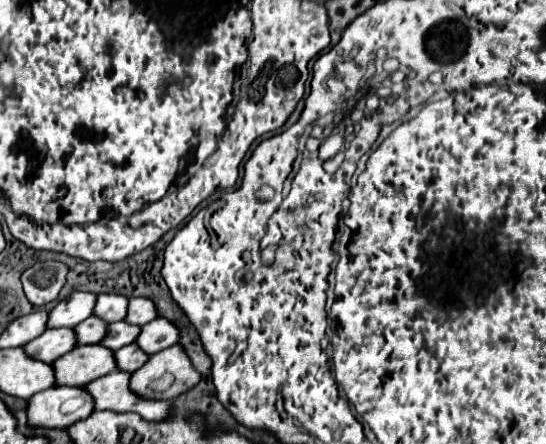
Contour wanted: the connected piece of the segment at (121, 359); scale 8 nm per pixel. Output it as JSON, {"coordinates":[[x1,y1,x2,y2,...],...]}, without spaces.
{"coordinates":[[130,343,128,347,114,351,114,355,116,355,116,369,126,371,126,373,134,373,148,359,148,355,144,351,140,351,140,347,136,343]]}

